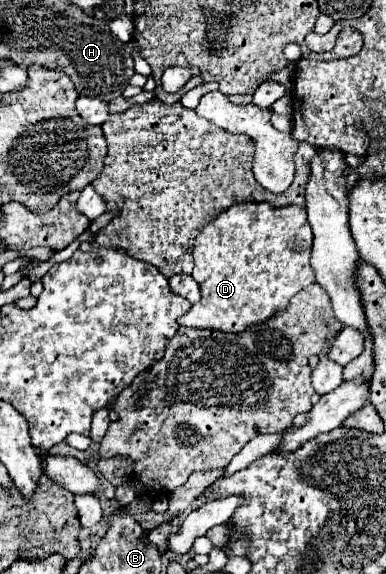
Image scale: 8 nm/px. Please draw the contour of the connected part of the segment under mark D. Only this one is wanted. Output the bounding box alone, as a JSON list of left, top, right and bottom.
[178,203,314,331]

